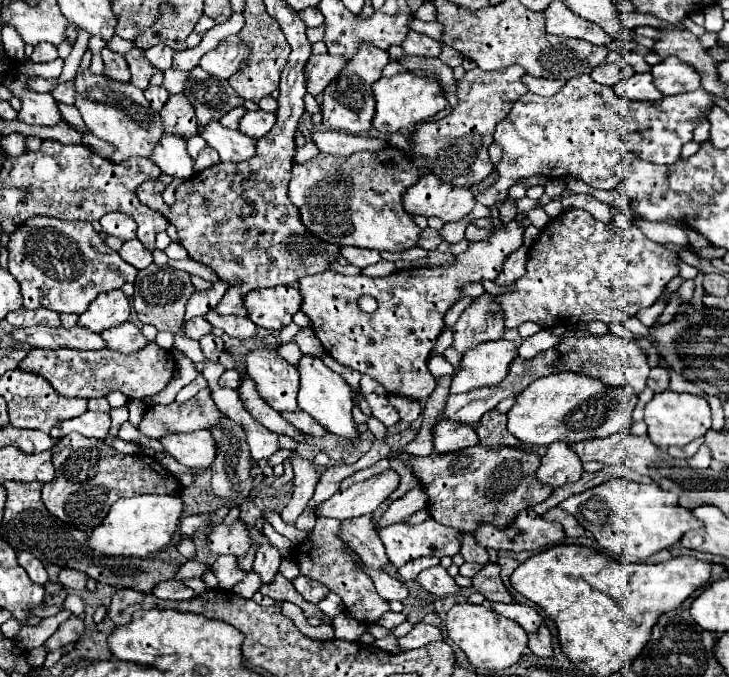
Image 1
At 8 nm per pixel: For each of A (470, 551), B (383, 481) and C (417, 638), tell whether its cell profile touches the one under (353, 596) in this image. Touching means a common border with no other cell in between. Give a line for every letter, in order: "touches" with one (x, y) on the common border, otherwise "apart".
A: apart
B: touches (330, 517)
C: apart

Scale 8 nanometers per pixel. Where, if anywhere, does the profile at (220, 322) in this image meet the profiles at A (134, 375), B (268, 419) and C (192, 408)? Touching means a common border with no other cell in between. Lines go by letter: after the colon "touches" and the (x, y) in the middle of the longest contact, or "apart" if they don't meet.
A: apart
B: apart
C: apart

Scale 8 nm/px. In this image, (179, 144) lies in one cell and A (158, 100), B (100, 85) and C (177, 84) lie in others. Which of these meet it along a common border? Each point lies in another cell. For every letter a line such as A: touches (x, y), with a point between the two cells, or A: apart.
A: apart
B: touches (155, 146)
C: apart

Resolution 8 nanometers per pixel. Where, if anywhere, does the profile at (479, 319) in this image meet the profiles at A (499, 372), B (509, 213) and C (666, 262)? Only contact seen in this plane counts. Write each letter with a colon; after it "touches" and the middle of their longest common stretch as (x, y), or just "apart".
A: touches (482, 343)
B: apart
C: touches (501, 312)

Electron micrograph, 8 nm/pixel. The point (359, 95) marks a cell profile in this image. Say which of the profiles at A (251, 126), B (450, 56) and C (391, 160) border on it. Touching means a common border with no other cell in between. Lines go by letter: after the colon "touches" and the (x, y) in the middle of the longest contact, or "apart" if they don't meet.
A: apart
B: apart
C: apart

